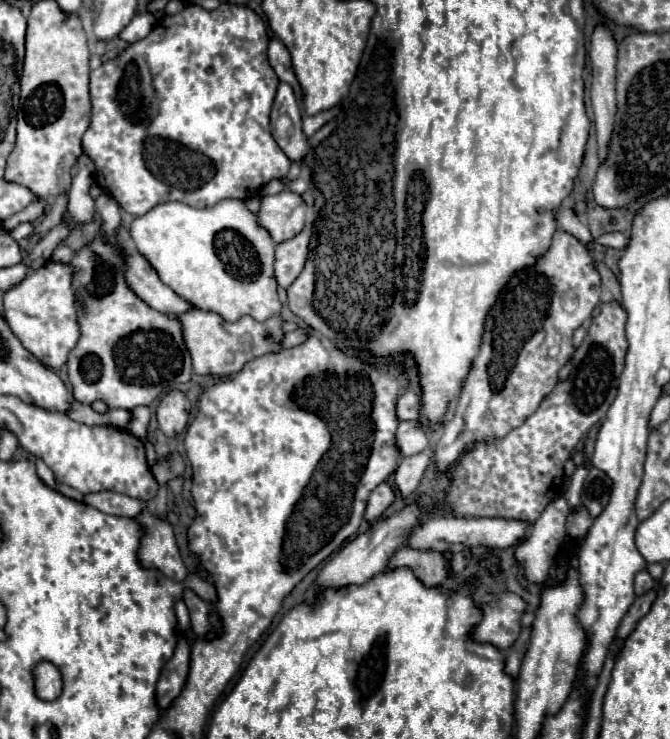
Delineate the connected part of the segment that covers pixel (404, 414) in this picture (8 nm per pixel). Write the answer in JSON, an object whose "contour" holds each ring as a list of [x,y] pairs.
{"contour":[[[407,391],[397,403],[399,419],[419,419],[421,417],[421,397],[415,391]]]}

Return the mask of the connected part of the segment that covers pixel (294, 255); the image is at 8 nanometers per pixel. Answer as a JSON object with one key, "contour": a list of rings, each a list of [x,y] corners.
{"contour":[[[307,225],[299,235],[289,241],[283,241],[275,249],[275,277],[281,287],[289,287],[293,279],[303,271],[303,265],[309,255],[311,225]]]}

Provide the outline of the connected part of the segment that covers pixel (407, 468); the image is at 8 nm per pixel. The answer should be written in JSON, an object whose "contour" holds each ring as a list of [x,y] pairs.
{"contour":[[[421,453],[401,459],[395,471],[395,487],[403,497],[409,497],[417,489],[427,465],[429,465],[429,455],[421,455]]]}

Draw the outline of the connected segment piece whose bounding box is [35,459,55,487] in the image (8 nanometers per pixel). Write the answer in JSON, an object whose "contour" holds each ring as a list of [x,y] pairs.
{"contour":[[[35,459],[35,465],[37,465],[37,475],[39,475],[49,487],[55,487],[55,477],[53,477],[53,473],[49,471],[49,467],[47,467],[41,459]]]}

